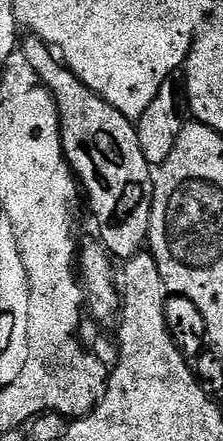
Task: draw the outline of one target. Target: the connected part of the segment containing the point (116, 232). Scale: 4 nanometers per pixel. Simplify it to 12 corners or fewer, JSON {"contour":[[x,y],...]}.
{"contour":[[39,37],[64,156],[118,259],[147,242],[153,168],[135,124]]}

